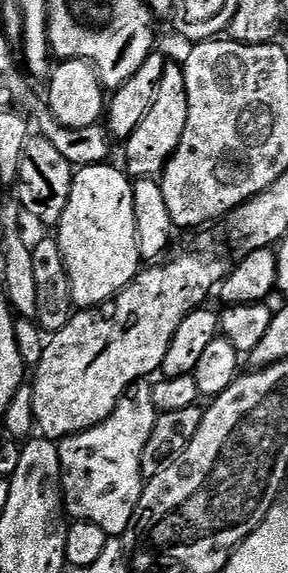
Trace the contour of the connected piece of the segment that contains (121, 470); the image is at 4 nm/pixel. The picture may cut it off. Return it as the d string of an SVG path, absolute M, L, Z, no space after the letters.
M137 381L125 391L124 395L118 401L118 405L110 413L110 417L106 417L106 421L102 421L98 425L94 425L85 431L79 431L77 435L70 435L67 439L59 440L60 485L64 492L64 510L75 522L98 525L98 529L102 529L110 537L123 536L125 532L133 526L134 520L136 519L136 506L140 500L140 494L144 492L144 485L146 482L144 475L140 472L142 469L142 449L146 449L146 441L150 441L150 433L154 433L157 414L158 412L152 397L152 383L148 381Z

